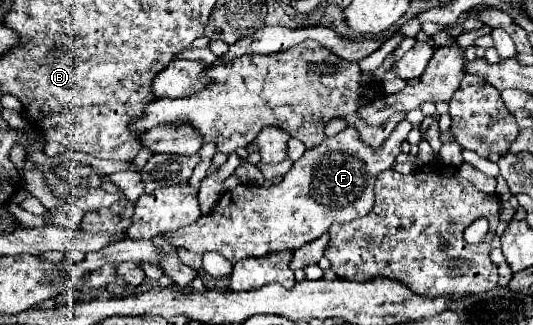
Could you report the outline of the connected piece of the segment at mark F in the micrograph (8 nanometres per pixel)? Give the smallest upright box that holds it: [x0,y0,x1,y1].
[169,121,411,263]

